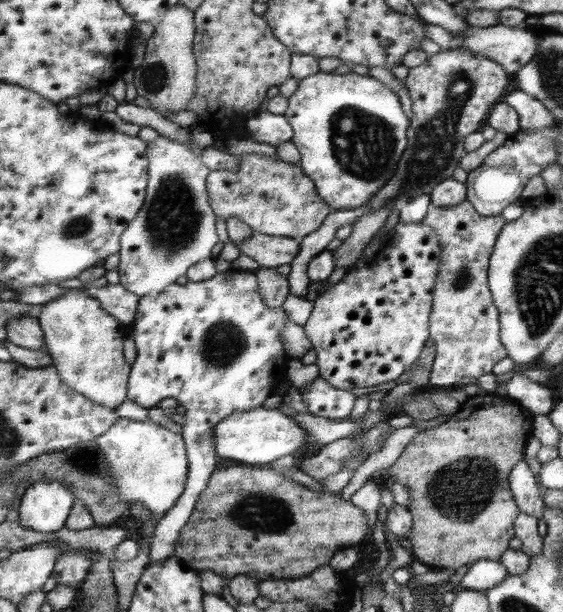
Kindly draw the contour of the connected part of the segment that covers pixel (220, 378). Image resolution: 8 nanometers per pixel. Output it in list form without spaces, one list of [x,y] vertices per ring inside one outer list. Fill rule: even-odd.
[[[228,268],[202,282],[187,281],[184,285],[172,283],[155,295],[138,297],[137,309],[129,326],[136,354],[127,378],[125,399],[147,409],[156,407],[156,404],[164,398],[177,400],[178,405],[185,408],[181,436],[188,460],[187,484],[184,486],[183,493],[176,504],[155,522],[151,530],[147,544],[148,562],[144,569],[173,556],[179,530],[187,524],[188,517],[195,509],[196,501],[214,472],[217,462],[216,447],[212,437],[214,426],[229,414],[260,407],[264,399],[274,393],[279,381],[285,377],[289,358],[283,349],[279,332],[288,321],[287,314],[284,314],[281,306],[266,307],[262,296],[258,294],[257,282],[259,280],[254,271]]]

